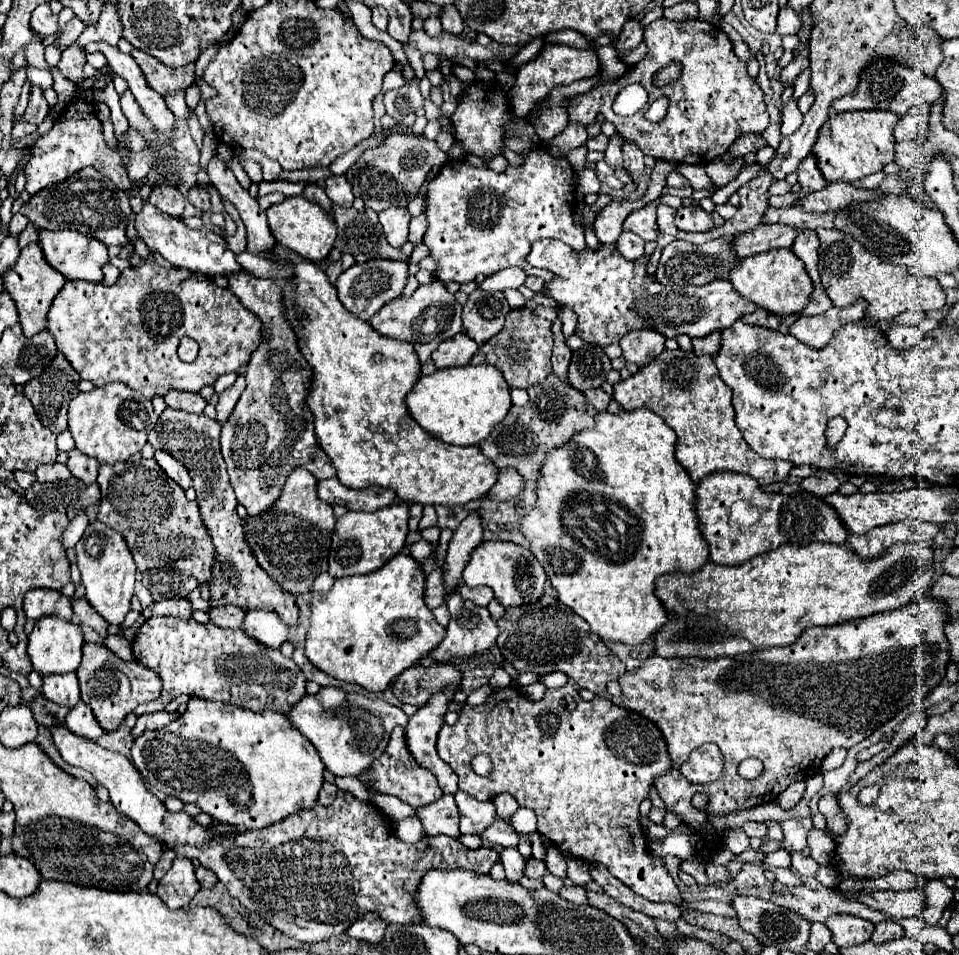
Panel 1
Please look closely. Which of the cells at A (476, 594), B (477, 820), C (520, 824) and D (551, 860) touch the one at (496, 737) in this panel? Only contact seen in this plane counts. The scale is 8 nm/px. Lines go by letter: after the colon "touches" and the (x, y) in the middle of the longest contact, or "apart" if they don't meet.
A: apart
B: touches (472, 796)
C: touches (534, 813)
D: touches (557, 848)

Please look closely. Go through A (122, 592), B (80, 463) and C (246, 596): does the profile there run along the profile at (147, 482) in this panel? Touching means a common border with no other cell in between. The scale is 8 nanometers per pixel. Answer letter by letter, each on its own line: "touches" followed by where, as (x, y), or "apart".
A: touches (123, 538)
B: touches (97, 472)
C: touches (210, 537)

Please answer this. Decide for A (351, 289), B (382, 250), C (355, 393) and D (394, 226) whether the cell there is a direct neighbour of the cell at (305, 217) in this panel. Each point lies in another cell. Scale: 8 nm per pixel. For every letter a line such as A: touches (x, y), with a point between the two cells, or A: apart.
A: apart
B: touches (336, 232)
C: touches (298, 253)
D: apart

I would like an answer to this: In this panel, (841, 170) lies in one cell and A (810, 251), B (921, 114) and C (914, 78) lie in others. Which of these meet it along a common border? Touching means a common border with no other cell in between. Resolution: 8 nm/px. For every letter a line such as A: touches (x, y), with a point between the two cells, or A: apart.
A: apart
B: touches (894, 128)
C: touches (872, 109)

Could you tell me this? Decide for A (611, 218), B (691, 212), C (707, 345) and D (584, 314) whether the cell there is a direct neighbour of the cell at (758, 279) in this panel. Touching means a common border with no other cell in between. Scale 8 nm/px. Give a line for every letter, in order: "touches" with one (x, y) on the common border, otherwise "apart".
A: apart
B: apart
C: apart
D: touches (741, 295)

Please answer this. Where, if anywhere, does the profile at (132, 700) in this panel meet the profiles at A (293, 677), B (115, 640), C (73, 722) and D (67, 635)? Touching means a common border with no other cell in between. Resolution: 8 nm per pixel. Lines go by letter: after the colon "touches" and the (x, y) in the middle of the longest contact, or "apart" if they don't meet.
A: touches (159, 693)
B: touches (112, 651)
C: touches (93, 714)
D: touches (81, 656)

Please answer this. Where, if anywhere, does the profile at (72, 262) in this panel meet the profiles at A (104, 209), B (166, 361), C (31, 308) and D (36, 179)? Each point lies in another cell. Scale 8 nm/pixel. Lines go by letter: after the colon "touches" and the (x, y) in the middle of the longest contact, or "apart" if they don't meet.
A: touches (78, 231)
B: touches (83, 279)
C: touches (50, 263)
D: apart

